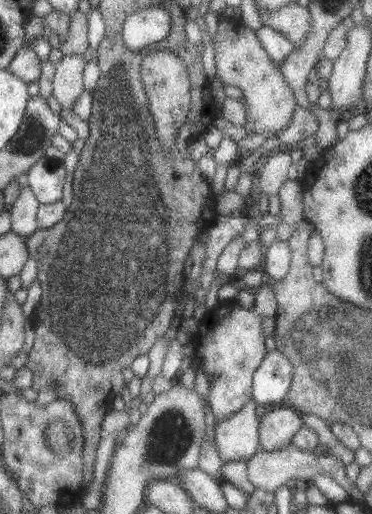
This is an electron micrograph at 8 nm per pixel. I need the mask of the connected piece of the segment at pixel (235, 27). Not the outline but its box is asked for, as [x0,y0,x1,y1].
[212,17,297,137]

